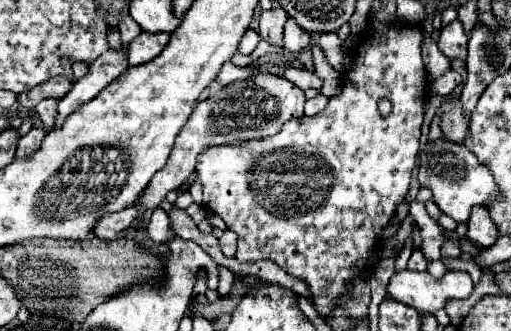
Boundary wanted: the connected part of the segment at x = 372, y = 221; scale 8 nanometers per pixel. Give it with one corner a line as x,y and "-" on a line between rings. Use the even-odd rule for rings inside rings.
370,21
352,53
350,69
344,71
342,91
328,101
322,113
292,119
274,137
204,149
196,163
204,189
202,205
238,235
236,259
272,259
286,273
306,281
318,313
328,313
334,299
346,291
346,283
370,269
364,259
374,251
382,227
388,225
396,205
404,201
408,193
420,145
424,99
426,69
422,63
420,27
-
380,99
392,103
388,117
380,117

